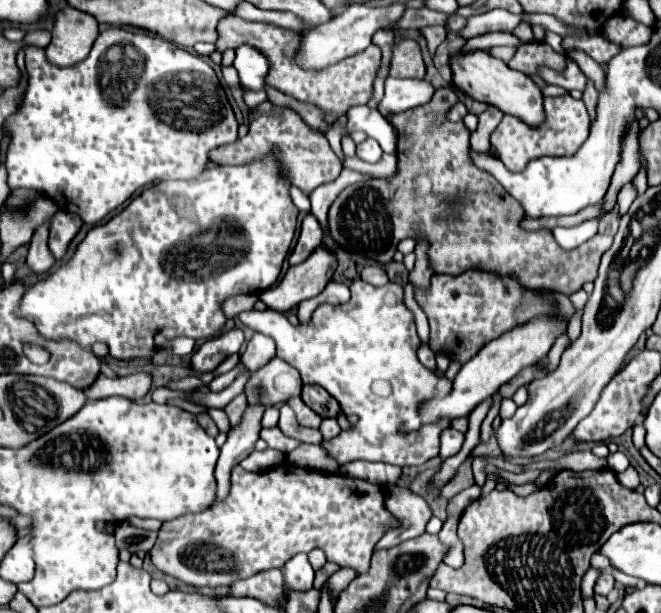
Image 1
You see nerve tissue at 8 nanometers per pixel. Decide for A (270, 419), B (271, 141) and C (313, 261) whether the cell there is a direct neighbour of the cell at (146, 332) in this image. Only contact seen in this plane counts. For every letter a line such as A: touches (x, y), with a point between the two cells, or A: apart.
A: apart
B: touches (255, 161)
C: touches (268, 288)

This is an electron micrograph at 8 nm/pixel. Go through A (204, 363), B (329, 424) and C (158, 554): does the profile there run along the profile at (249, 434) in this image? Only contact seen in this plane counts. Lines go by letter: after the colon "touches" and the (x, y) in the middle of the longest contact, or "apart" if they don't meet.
A: apart
B: apart
C: touches (230, 485)

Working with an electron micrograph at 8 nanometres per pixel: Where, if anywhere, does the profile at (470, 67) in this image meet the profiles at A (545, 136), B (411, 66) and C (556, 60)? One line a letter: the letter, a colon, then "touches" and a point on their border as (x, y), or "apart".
A: touches (527, 123)
B: apart
C: touches (517, 70)

